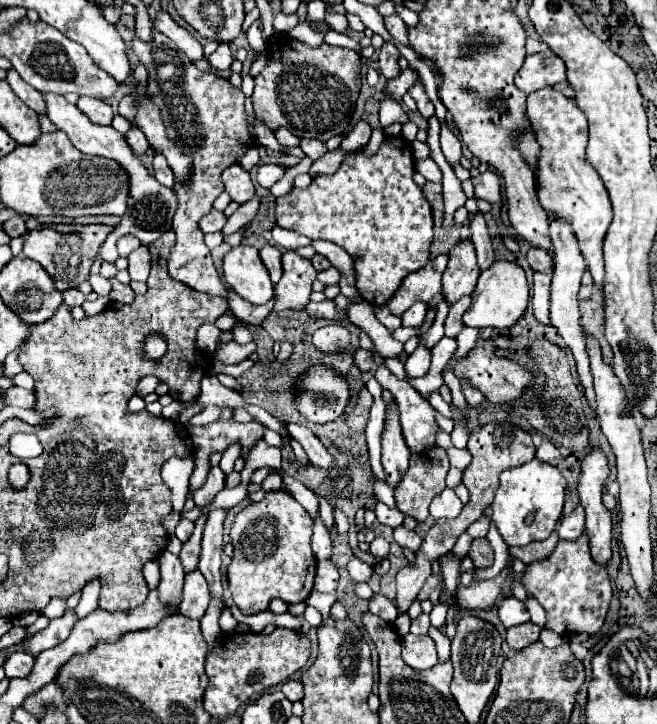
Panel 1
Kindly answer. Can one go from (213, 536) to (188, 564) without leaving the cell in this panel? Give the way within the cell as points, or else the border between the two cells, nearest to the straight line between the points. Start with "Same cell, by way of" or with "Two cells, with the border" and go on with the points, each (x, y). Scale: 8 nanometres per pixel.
Two cells, with the border (198, 569), (198, 561), (201, 553), (201, 540), (203, 537), (204, 527), (207, 521), (207, 515)

